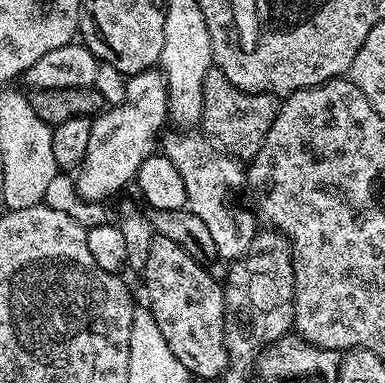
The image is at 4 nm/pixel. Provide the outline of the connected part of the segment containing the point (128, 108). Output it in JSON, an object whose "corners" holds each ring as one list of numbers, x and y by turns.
{"corners":[[151,68,129,76,126,95,128,98,122,105,101,112,90,131,86,159,78,166,74,177,77,193,87,201,107,202,107,197,114,196,127,181,129,184,141,163,157,152,162,125,169,118,168,84,163,72]]}

